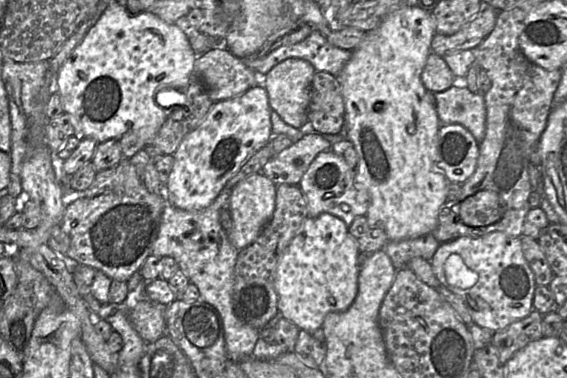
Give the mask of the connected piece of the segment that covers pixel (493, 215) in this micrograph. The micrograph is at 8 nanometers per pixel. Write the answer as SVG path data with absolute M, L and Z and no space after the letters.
M491 190L478 191L465 198L458 209L458 220L470 227L484 227L501 219L504 204Z

